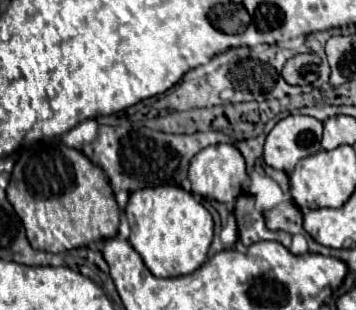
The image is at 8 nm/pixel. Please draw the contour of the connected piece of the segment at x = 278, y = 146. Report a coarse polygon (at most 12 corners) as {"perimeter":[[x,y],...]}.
{"perimeter":[[287,116],[265,140],[265,164],[291,172],[321,152],[323,124]]}

